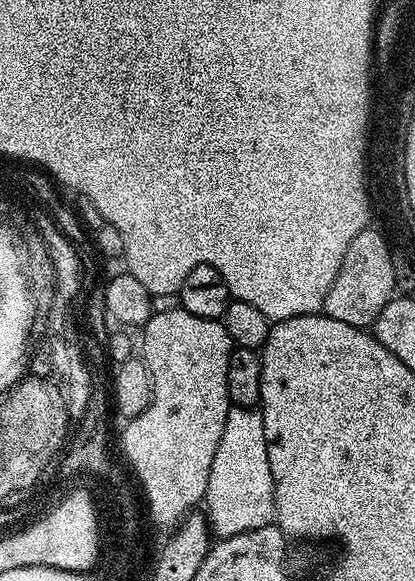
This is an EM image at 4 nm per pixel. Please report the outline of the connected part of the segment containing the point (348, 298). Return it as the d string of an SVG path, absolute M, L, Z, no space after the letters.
M366 232L354 238L346 250L346 258L342 258L342 266L338 270L338 278L334 278L334 286L330 286L330 294L326 294L323 315L338 318L338 322L346 322L355 328L367 329L375 325L378 314L394 298L397 286L394 276L394 265L388 239L381 235Z

